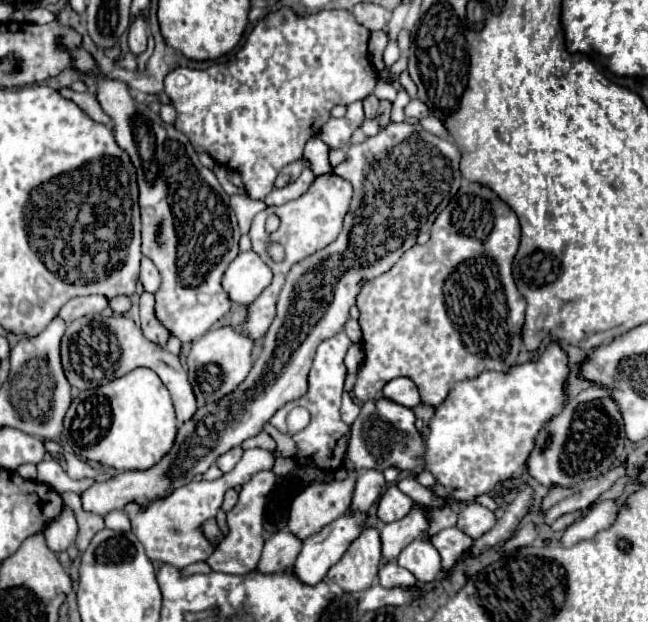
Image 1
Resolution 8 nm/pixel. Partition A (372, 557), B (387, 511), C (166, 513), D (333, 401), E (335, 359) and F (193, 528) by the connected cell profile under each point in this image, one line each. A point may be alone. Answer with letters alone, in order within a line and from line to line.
A
B
C F
D E

